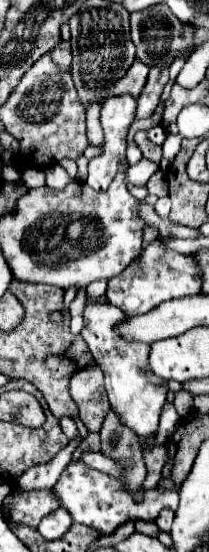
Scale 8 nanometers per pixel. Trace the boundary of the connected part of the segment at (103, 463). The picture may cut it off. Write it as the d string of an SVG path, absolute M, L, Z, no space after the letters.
M83 452L81 460L83 460L87 466L97 468L97 470L101 470L101 472L107 472L107 474L111 474L111 476L115 476L115 478L119 478L119 476L121 476L121 470L117 470L115 460L109 460L109 458L105 458L103 454L95 454L95 452Z

